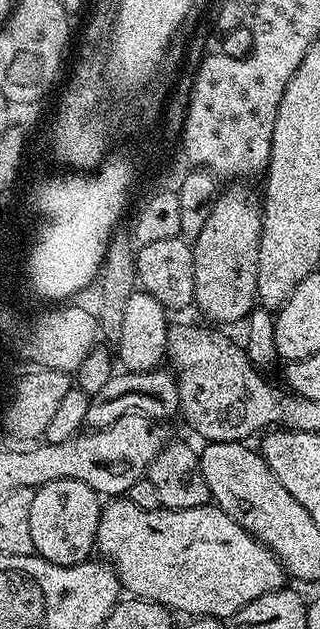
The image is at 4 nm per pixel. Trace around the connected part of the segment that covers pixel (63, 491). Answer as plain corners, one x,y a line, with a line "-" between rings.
58,479
40,486
30,503
30,539
35,556
70,567
89,560
96,549
102,498
78,479

